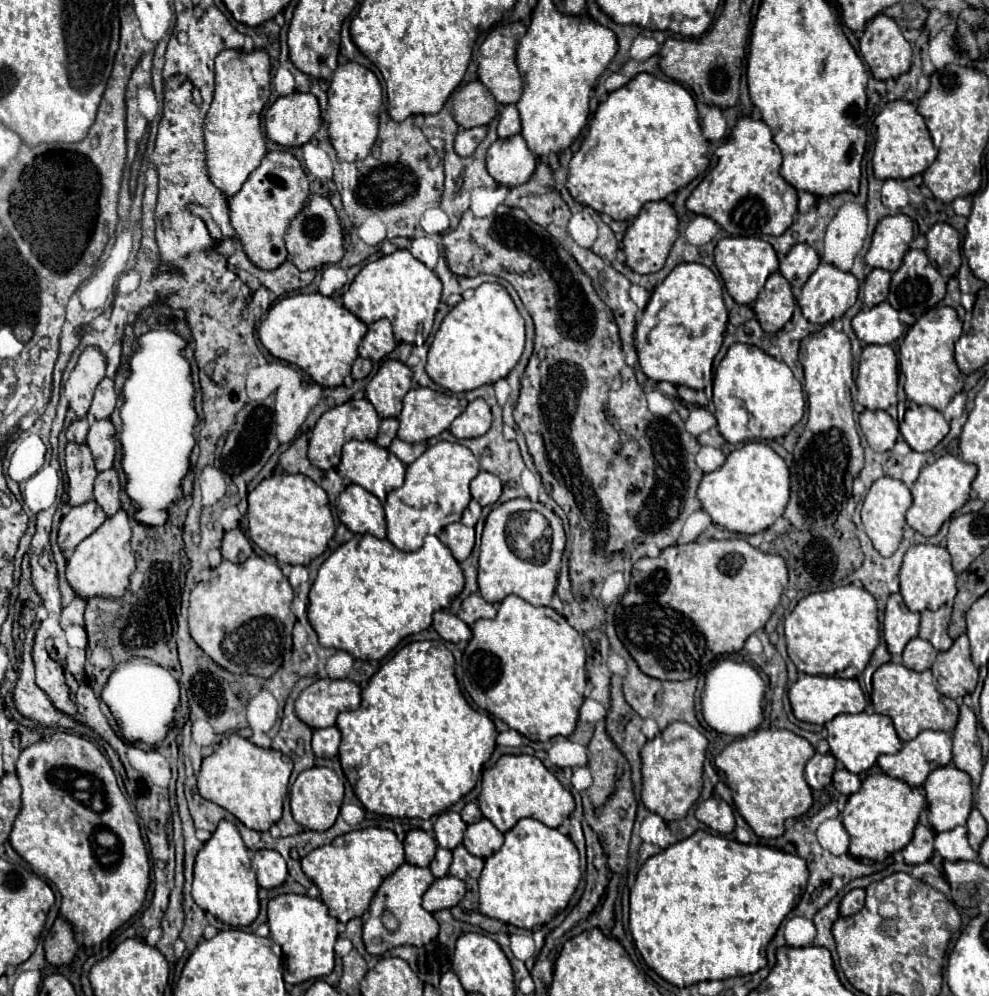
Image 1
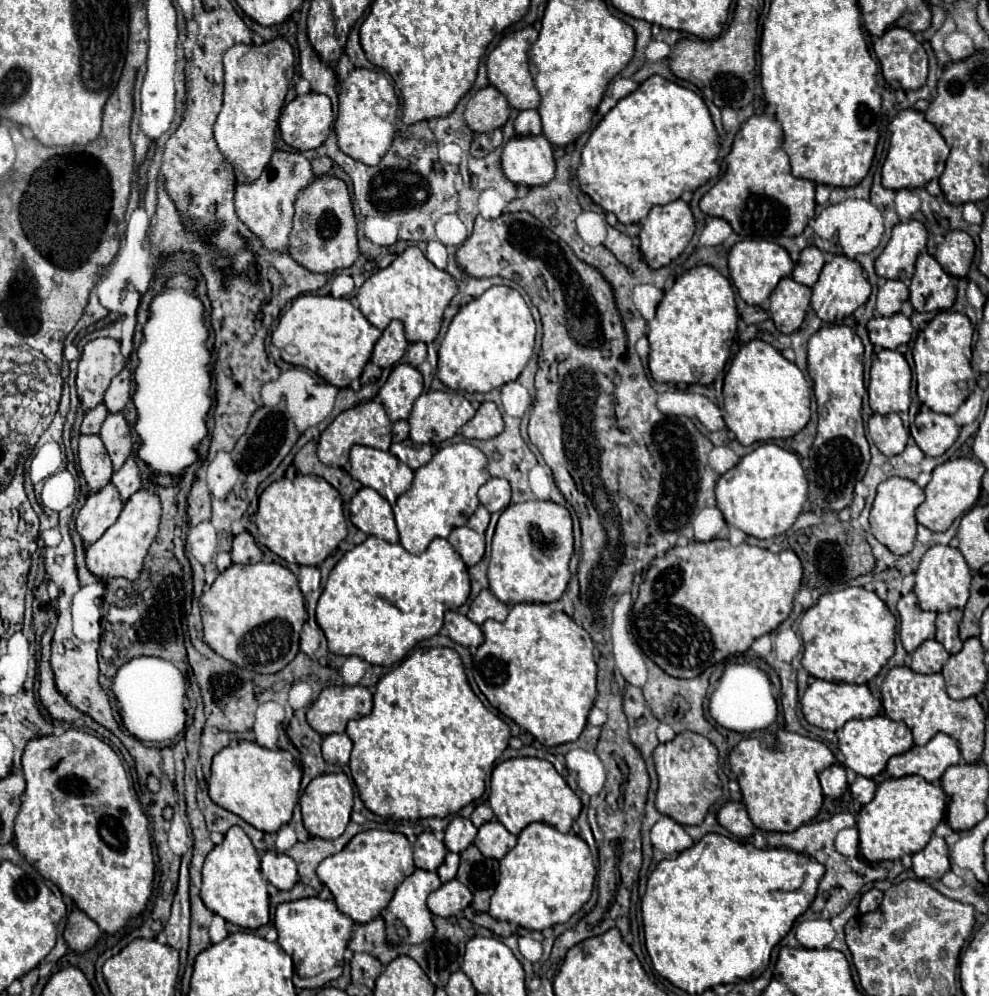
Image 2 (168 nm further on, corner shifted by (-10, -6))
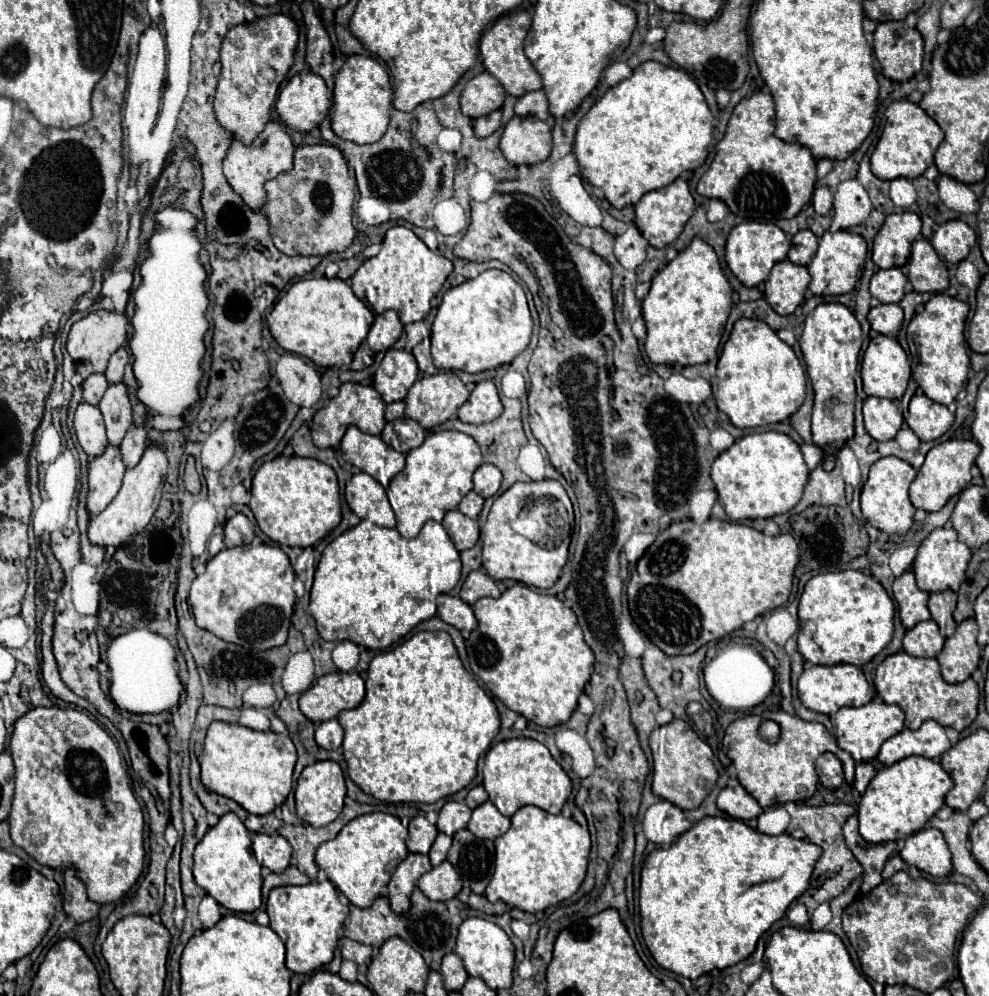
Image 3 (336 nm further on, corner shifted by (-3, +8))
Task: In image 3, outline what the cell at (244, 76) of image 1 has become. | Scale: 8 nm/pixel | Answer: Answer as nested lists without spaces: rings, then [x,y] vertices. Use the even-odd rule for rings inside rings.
[[[271,14],[233,26],[221,46],[221,78],[215,96],[215,116],[243,144],[251,144],[261,128],[269,122],[271,106],[275,104],[279,84],[293,66],[295,48],[299,42],[297,22],[285,14]]]

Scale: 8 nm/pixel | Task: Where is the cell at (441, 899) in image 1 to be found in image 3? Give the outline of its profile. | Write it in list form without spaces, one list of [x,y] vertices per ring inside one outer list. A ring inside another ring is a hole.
[[[445,860],[439,866],[433,866],[429,872],[425,872],[419,878],[417,888],[429,898],[429,900],[451,900],[461,890],[461,878],[457,870]]]

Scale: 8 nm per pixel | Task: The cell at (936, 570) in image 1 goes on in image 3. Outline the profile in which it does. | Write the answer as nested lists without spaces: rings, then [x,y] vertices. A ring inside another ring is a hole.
[[[937,528],[933,530],[923,544],[919,546],[917,558],[913,562],[913,572],[917,576],[917,586],[925,592],[943,592],[943,590],[953,590],[957,592],[963,578],[965,578],[965,570],[971,558],[971,550],[967,544],[963,544],[957,538],[957,532],[953,528]]]

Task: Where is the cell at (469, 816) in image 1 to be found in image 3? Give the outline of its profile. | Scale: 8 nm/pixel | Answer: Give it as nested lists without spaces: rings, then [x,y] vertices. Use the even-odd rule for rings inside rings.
[[[475,786],[475,788],[471,788],[469,794],[467,794],[467,798],[465,798],[465,802],[467,802],[467,806],[469,806],[471,810],[477,808],[479,804],[487,802],[487,792],[485,792],[485,788],[483,788],[483,786]]]

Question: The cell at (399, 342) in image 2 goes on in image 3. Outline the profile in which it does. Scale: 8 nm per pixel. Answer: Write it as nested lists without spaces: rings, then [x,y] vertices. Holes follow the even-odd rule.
[[[387,310],[379,316],[375,316],[375,322],[367,334],[367,344],[373,352],[385,352],[397,342],[397,338],[401,334],[403,334],[403,324],[401,324],[397,312]]]

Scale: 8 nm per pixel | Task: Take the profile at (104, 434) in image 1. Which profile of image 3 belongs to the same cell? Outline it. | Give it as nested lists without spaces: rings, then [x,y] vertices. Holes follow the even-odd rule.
[[[123,382],[111,384],[107,388],[103,400],[99,402],[99,408],[101,408],[103,416],[105,416],[109,444],[117,444],[119,446],[123,436],[125,436],[125,432],[133,424],[133,410],[131,410],[127,386]]]

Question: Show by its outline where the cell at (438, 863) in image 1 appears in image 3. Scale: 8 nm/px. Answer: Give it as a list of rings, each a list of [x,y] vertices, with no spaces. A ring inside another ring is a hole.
[[[439,834],[431,846],[431,852],[429,852],[429,858],[431,858],[431,864],[437,866],[441,864],[445,858],[447,858],[447,852],[451,848],[451,838],[447,834]]]

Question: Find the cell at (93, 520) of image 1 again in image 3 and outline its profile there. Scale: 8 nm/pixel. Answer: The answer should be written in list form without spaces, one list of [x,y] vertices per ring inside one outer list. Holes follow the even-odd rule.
[[[107,444],[101,456],[89,462],[89,496],[87,510],[91,516],[103,512],[117,496],[127,466],[121,460],[119,446]]]

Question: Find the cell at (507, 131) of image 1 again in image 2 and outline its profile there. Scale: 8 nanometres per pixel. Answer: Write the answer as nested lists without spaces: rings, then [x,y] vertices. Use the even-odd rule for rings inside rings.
[[[522,110],[514,122],[514,132],[518,136],[530,136],[530,134],[540,134],[540,116],[536,110]]]

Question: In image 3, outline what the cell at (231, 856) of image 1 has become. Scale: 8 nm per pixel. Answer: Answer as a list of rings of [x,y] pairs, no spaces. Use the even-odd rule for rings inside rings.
[[[229,812],[207,830],[193,854],[195,882],[231,912],[255,912],[261,906],[261,866],[251,850],[251,834],[237,814]]]

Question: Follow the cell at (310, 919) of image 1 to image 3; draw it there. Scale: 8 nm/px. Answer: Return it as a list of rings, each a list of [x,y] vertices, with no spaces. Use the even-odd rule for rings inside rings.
[[[309,882],[305,886],[279,886],[267,898],[267,914],[271,928],[281,936],[287,946],[287,968],[295,974],[311,974],[333,960],[339,930],[349,914],[341,902],[337,888],[325,882]]]

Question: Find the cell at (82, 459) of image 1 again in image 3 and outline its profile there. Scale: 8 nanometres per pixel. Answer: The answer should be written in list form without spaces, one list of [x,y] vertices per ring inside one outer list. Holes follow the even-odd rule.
[[[81,402],[75,410],[75,432],[81,448],[87,452],[89,458],[99,456],[107,446],[105,422],[99,406]]]

